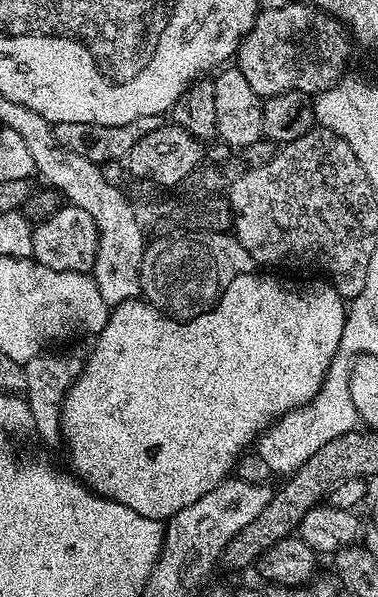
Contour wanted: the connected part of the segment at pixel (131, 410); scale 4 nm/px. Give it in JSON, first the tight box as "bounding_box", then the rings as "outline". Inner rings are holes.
{"bounding_box":[61,272,347,522],"outline":[[[246,272],[233,278],[233,282],[229,282],[210,312],[202,312],[200,316],[192,316],[189,320],[165,316],[154,304],[148,304],[143,298],[120,300],[110,309],[105,326],[94,337],[95,349],[92,350],[91,357],[86,357],[82,372],[72,382],[62,402],[61,436],[64,441],[67,439],[67,452],[71,455],[71,464],[76,472],[74,475],[96,496],[103,496],[121,506],[129,506],[129,510],[145,514],[145,518],[166,522],[185,510],[185,506],[193,506],[197,498],[209,494],[209,490],[228,479],[230,472],[227,471],[234,466],[243,447],[251,439],[254,441],[274,418],[290,409],[308,404],[318,394],[330,360],[343,337],[347,317],[345,300],[326,279],[315,278],[317,280],[311,280],[308,284],[295,285],[287,280],[279,281],[271,276],[262,276],[261,272]]]}

